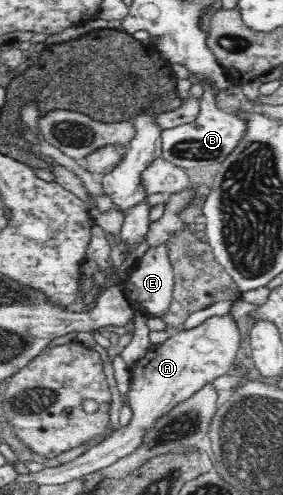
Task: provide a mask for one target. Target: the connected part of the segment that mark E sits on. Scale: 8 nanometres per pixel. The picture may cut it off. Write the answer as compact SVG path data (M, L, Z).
M167 242L149 248L144 252L130 276L126 280L121 280L120 284L124 289L124 294L130 301L130 305L134 307L134 312L144 311L149 316L161 317L170 308L176 274L173 272L168 253Z

